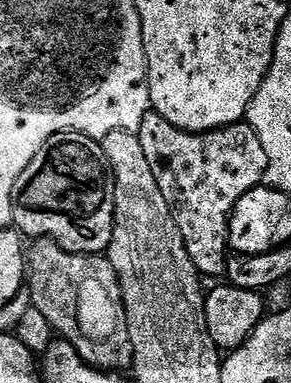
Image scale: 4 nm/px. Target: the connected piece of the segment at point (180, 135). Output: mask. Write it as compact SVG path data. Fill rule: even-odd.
M147 114L136 135L140 138L140 146L144 146L148 166L152 166L152 174L156 174L160 194L164 194L164 202L168 202L174 224L184 238L184 246L196 270L207 277L225 277L226 262L231 255L230 216L234 213L236 202L265 181L268 170L268 154L264 154L260 138L256 138L256 130L252 130L248 122L239 122L211 132L185 132L182 128L172 126L172 122L162 116Z

